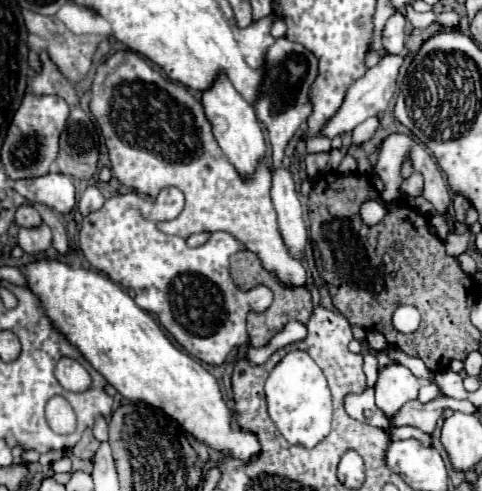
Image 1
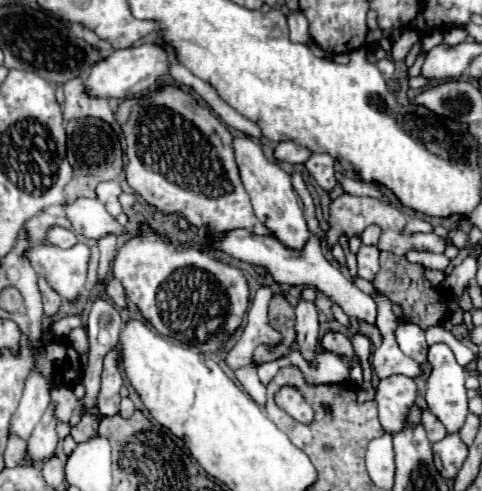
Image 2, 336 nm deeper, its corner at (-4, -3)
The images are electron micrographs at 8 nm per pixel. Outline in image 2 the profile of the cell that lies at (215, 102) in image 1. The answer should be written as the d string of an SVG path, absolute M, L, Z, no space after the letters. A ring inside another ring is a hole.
M246 135L244 137L234 137L232 147L234 147L236 163L238 163L238 169L240 169L240 179L244 183L244 189L250 195L256 217L268 229L272 229L274 237L278 237L280 243L284 243L286 247L292 247L292 249L302 249L306 245L308 237L310 237L310 231L306 227L306 221L304 221L304 215L302 215L302 205L298 203L298 195L292 189L290 175L282 167L278 167L276 161L270 161L264 155L258 141L254 141Z

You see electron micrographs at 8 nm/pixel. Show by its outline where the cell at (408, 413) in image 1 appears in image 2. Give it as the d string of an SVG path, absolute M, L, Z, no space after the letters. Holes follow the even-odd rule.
M424 411L424 413L422 413L422 425L424 425L426 433L428 433L430 443L436 443L436 441L440 441L440 439L446 437L444 425L442 425L440 419L438 419L436 415L432 415L430 411Z

